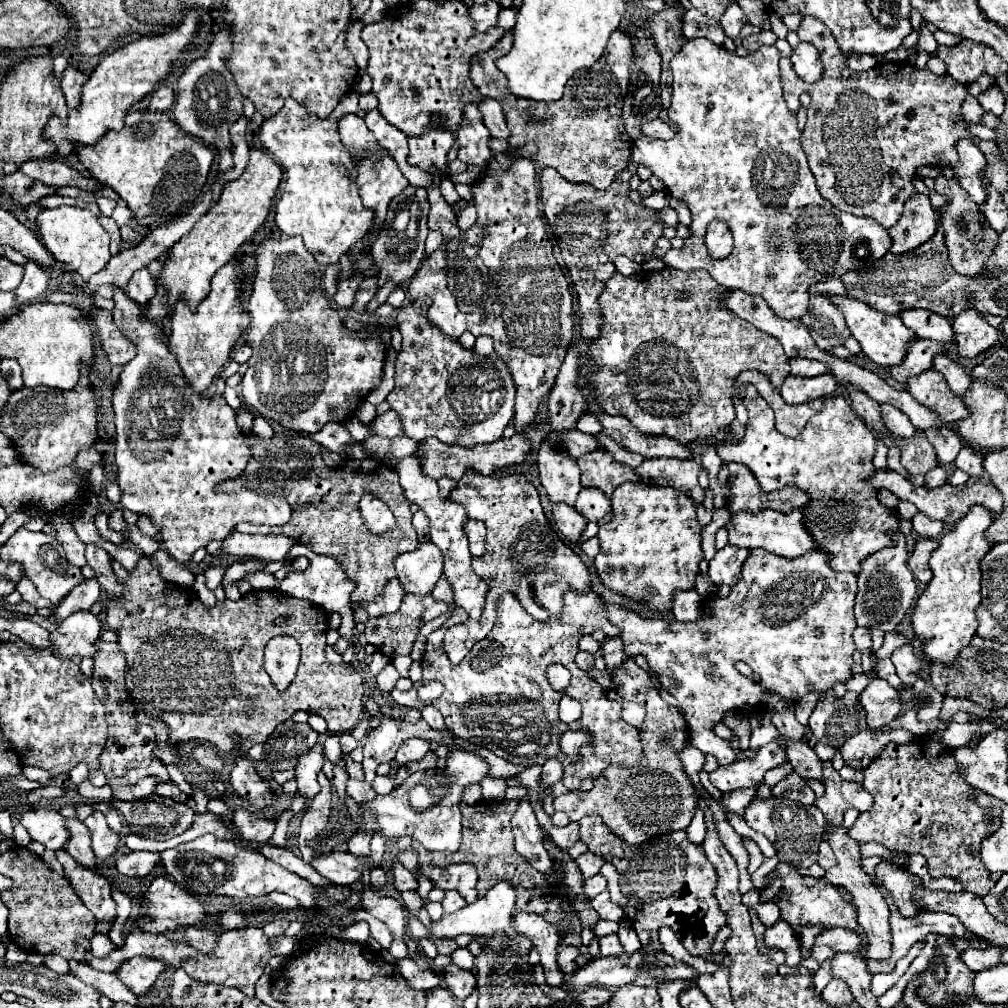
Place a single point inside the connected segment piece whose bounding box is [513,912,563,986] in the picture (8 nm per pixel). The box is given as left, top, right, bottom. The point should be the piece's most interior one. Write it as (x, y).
(544, 937)

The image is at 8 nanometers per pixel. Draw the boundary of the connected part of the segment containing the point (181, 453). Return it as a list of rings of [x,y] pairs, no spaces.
[[[115,288],[113,294],[113,322],[125,332],[125,336],[135,344],[137,356],[123,366],[119,382],[113,390],[113,410],[115,410],[115,462],[119,466],[117,484],[121,488],[121,506],[135,514],[145,514],[159,528],[165,550],[181,564],[189,562],[191,554],[213,542],[223,540],[239,522],[263,524],[263,526],[283,526],[291,518],[291,508],[285,498],[279,496],[257,496],[255,492],[239,494],[215,494],[215,484],[227,478],[237,478],[245,472],[247,460],[251,456],[249,448],[243,444],[241,430],[235,422],[235,410],[227,402],[209,396],[197,396],[187,390],[187,384],[177,368],[177,358],[167,348],[167,338],[161,330],[145,320],[141,320],[139,306],[121,290]]]

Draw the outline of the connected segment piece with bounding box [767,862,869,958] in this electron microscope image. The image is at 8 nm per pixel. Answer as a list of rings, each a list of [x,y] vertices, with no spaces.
[[[779,862],[779,866],[769,874],[769,884],[767,886],[771,886],[777,876],[781,876],[783,888],[773,896],[773,902],[781,910],[781,920],[785,920],[791,926],[793,932],[801,930],[803,926],[825,926],[825,928],[829,928],[829,926],[841,926],[841,928],[853,930],[861,938],[861,946],[857,950],[857,956],[867,958],[867,946],[869,946],[867,934],[865,934],[865,930],[857,922],[857,910],[853,908],[853,904],[849,900],[843,898],[839,886],[829,884],[825,878],[803,876],[793,866],[789,866],[785,862]]]

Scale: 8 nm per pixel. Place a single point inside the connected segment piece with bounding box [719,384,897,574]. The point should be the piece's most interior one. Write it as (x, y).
(831, 459)

